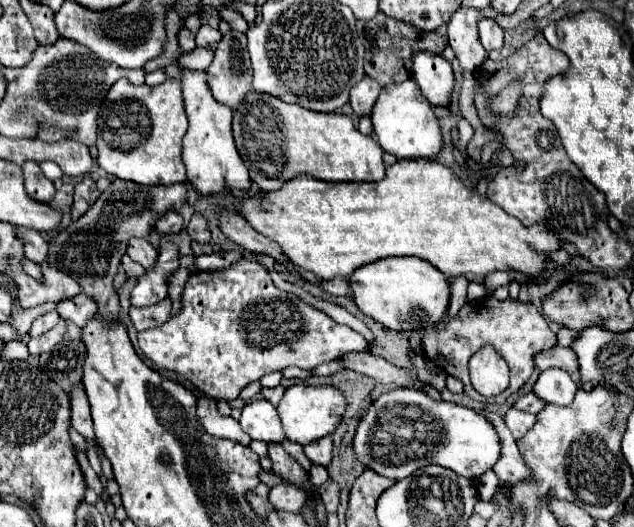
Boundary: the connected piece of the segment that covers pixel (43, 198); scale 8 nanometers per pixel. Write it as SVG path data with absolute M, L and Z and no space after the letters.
M24 162L24 188L28 196L34 200L40 200L42 204L50 204L54 198L54 184L42 174L40 166L36 162Z

